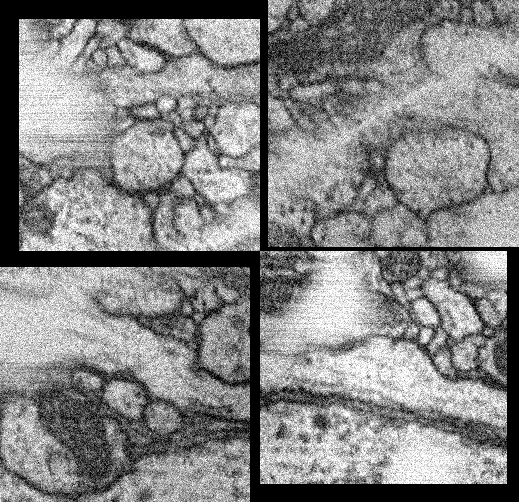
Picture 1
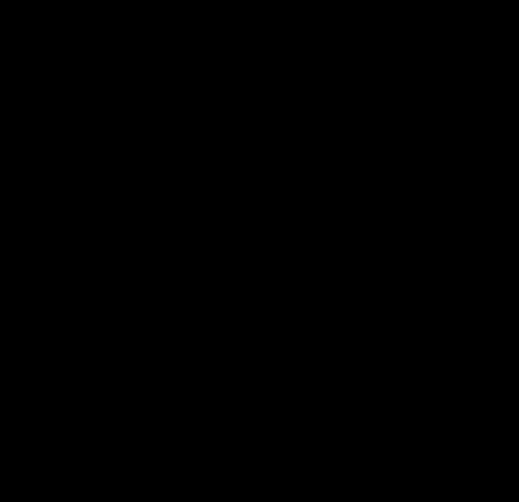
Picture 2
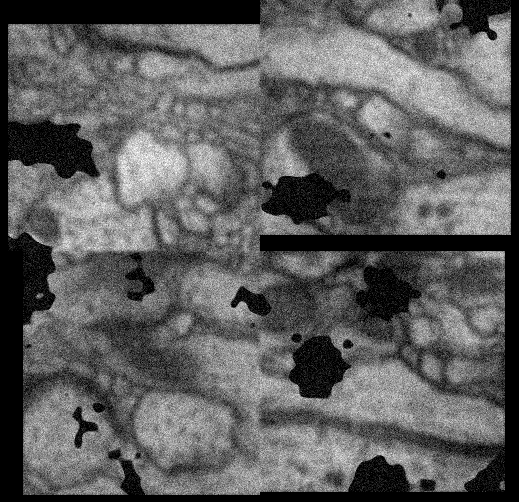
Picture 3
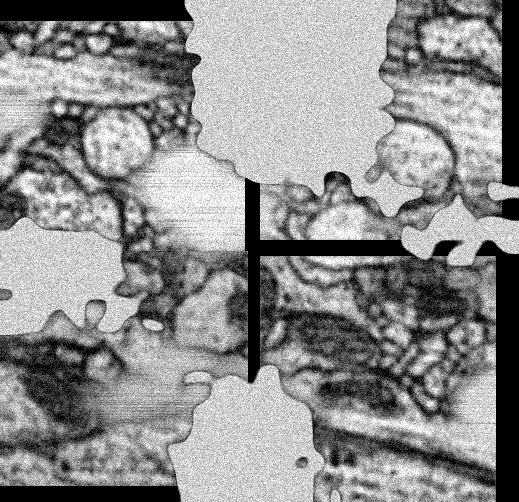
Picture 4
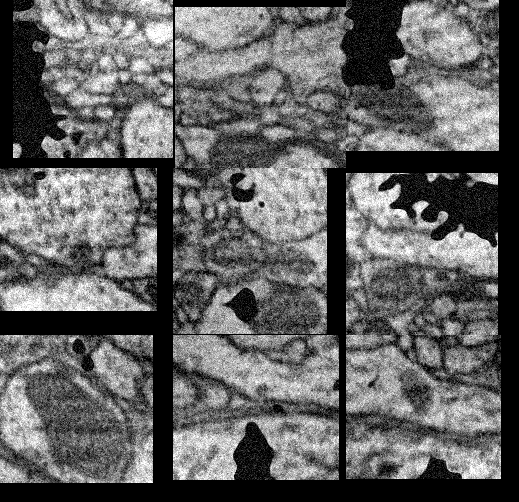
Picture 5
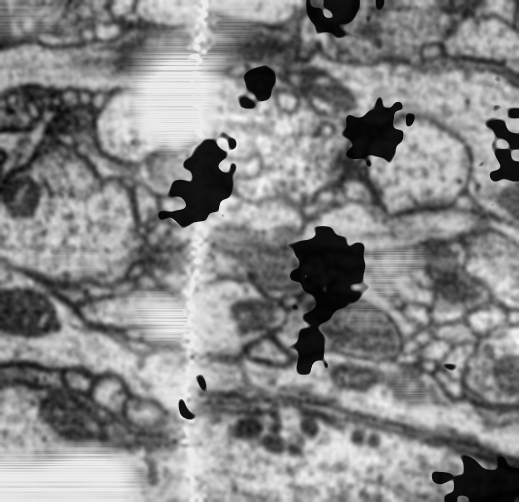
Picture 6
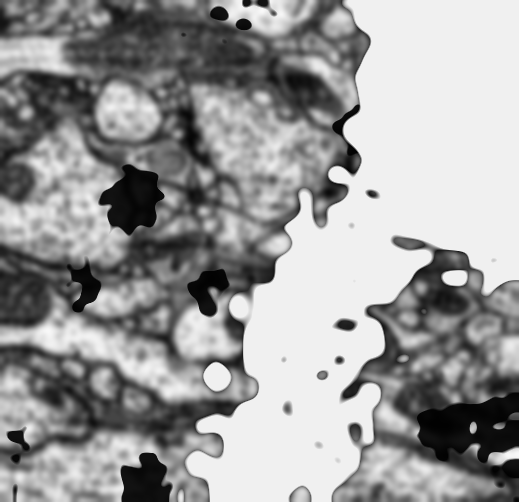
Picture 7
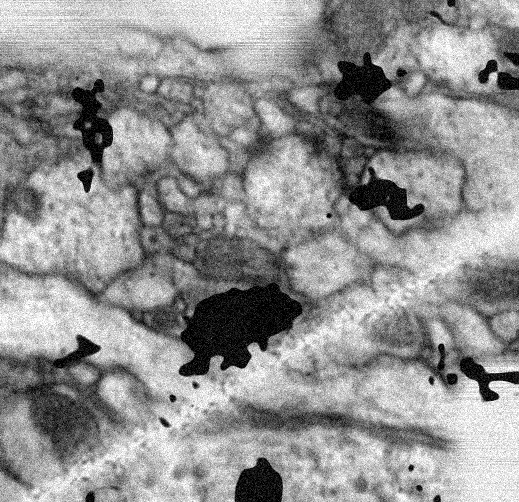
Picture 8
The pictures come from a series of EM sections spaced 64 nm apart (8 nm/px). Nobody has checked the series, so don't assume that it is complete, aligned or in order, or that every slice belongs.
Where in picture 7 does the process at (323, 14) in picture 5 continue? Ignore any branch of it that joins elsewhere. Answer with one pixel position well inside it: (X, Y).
(342, 22)

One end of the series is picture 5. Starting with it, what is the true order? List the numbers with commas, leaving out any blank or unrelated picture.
5, 3, 8, 1, 4, 6, 7

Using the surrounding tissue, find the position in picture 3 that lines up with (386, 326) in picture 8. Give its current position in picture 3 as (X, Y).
(366, 324)

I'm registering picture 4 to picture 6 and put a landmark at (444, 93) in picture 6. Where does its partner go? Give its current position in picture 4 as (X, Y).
(427, 93)

